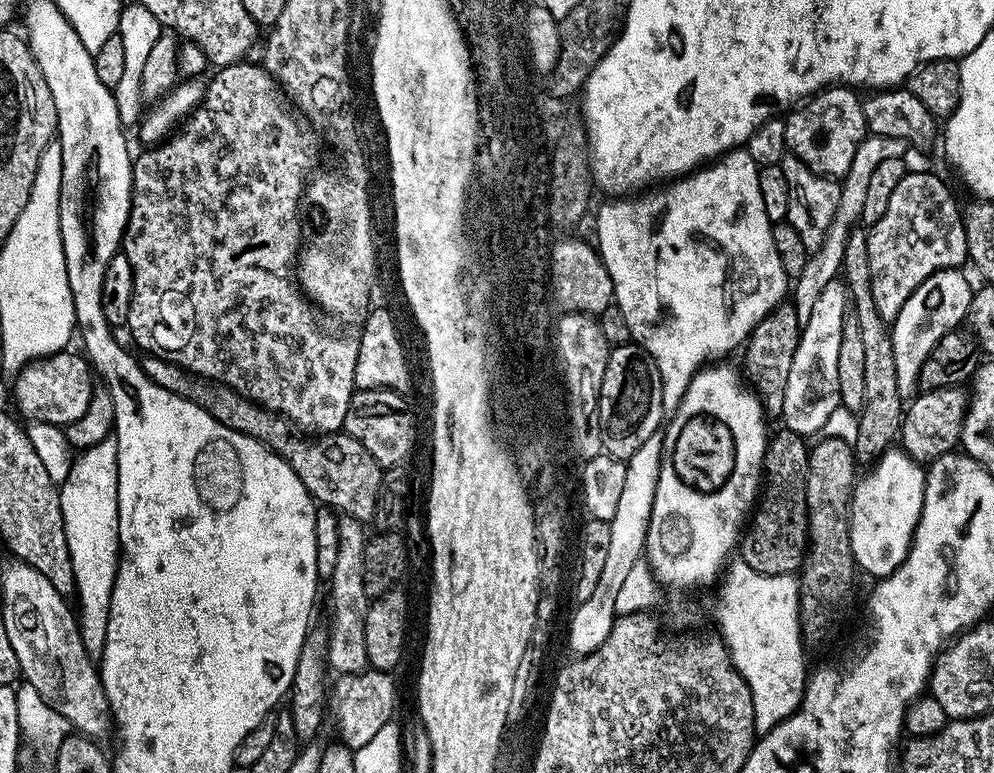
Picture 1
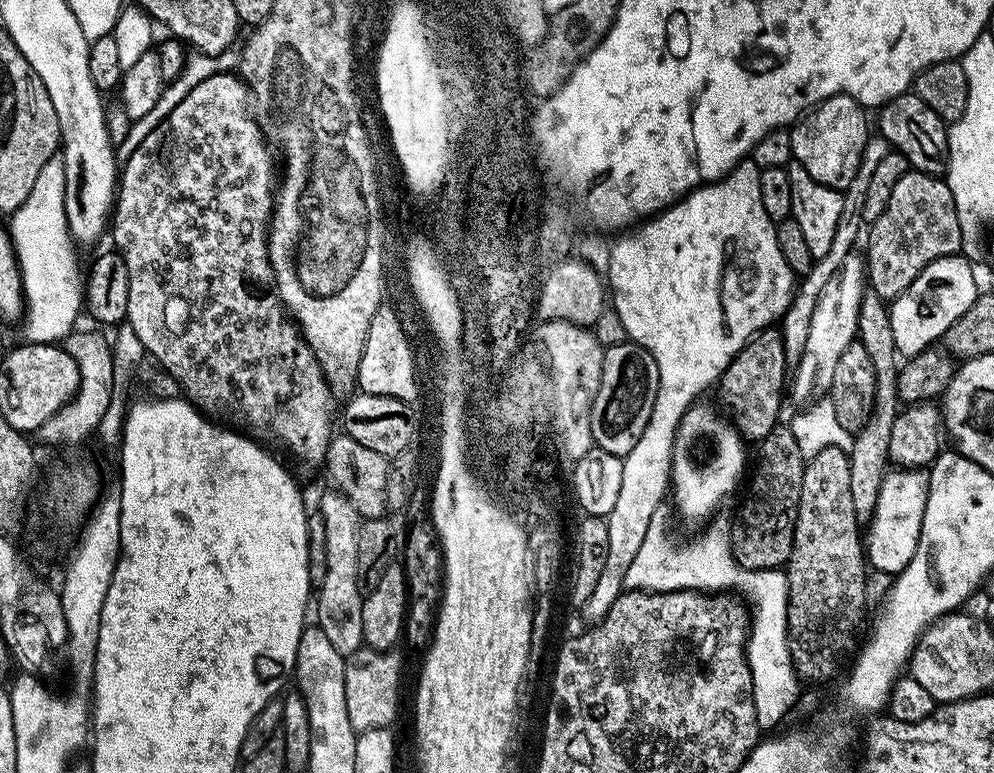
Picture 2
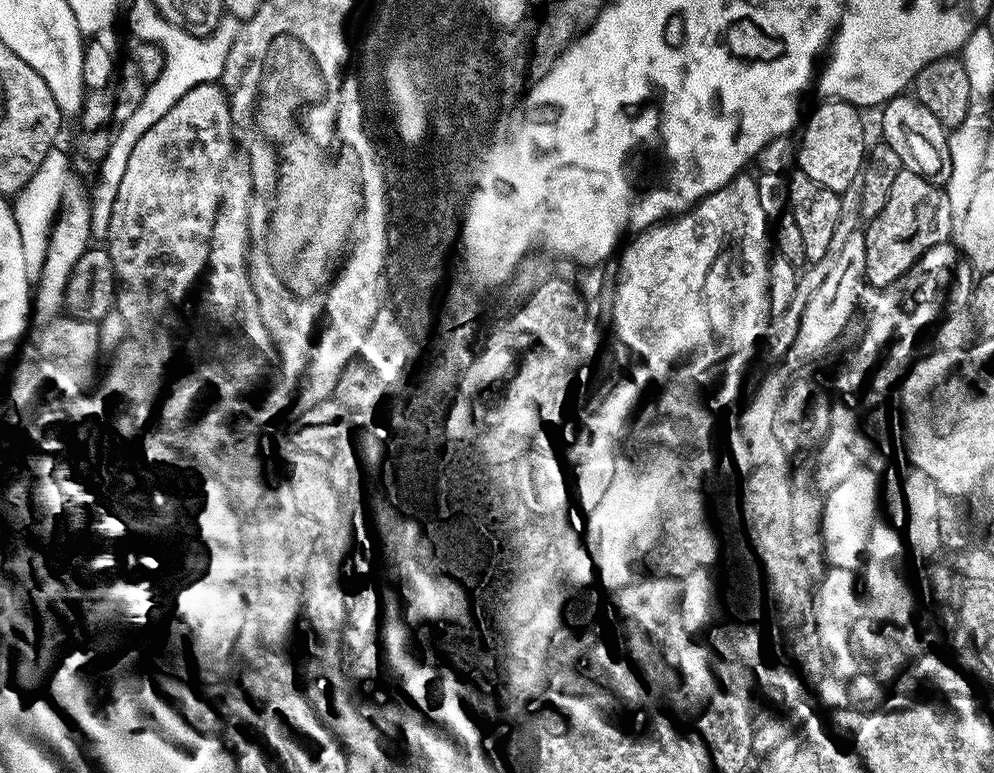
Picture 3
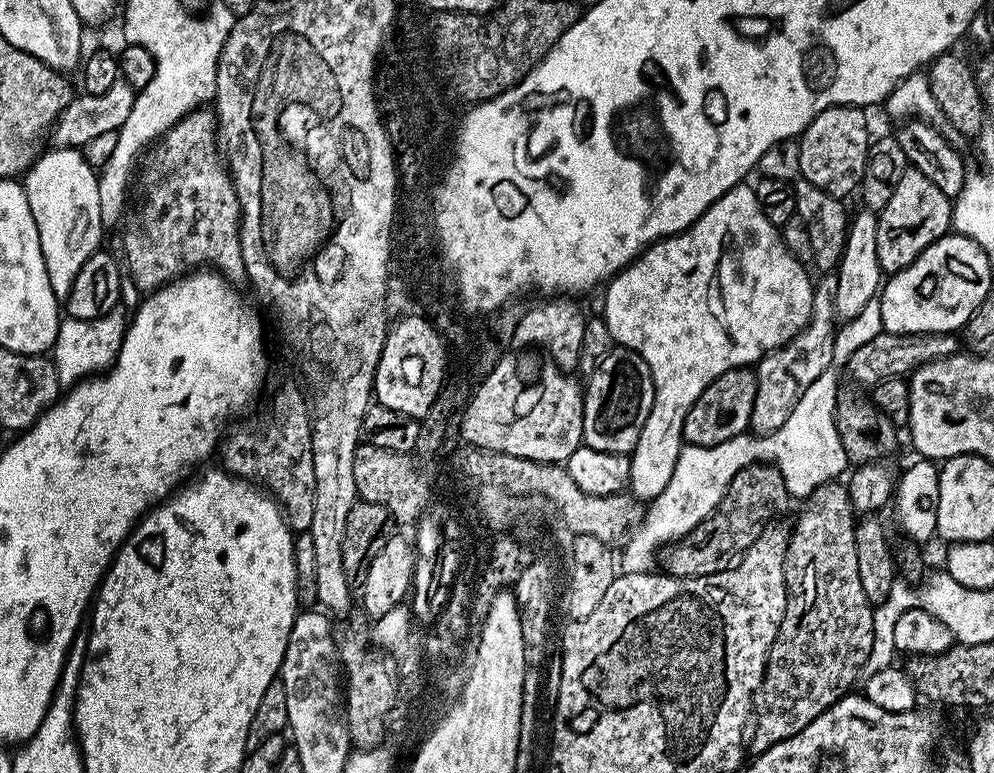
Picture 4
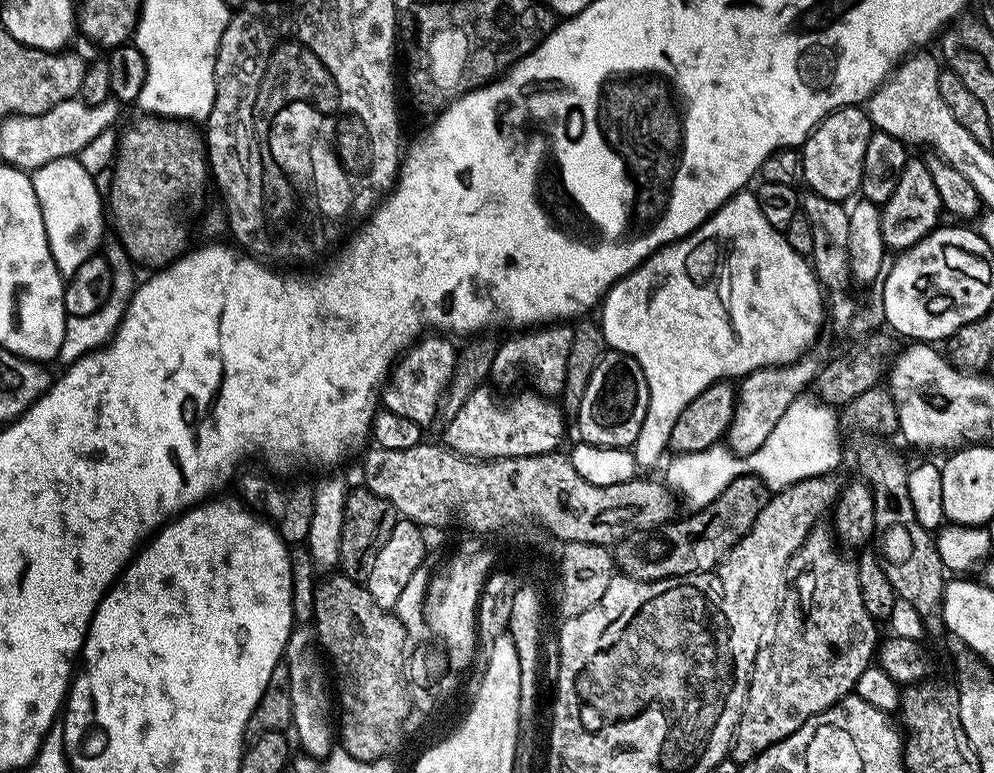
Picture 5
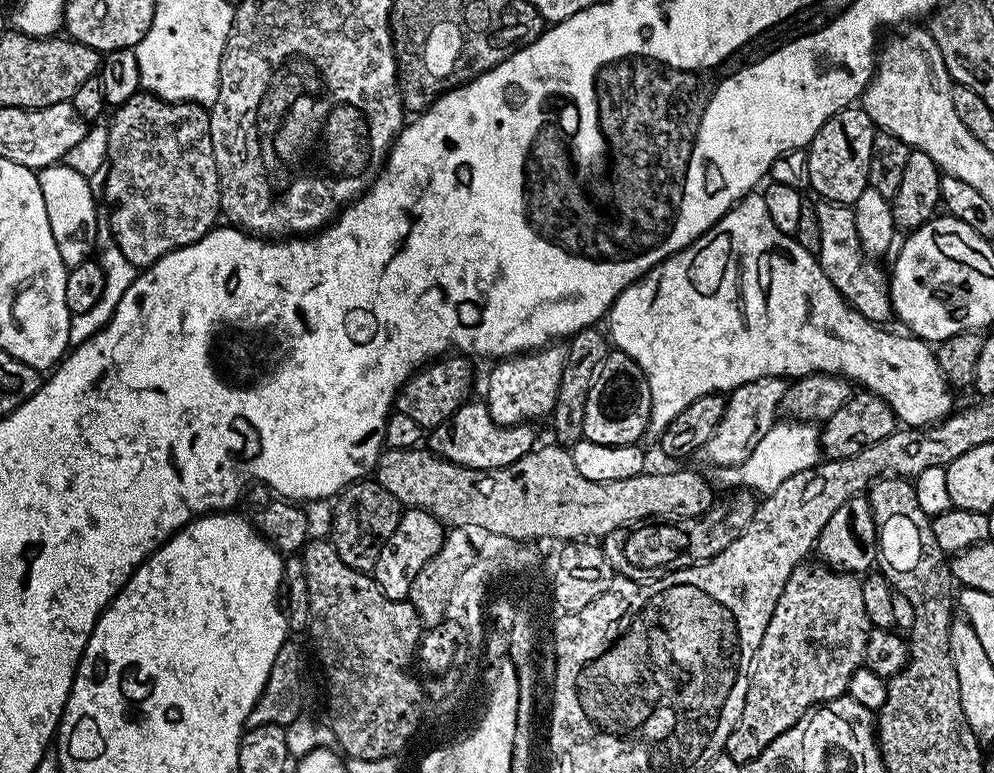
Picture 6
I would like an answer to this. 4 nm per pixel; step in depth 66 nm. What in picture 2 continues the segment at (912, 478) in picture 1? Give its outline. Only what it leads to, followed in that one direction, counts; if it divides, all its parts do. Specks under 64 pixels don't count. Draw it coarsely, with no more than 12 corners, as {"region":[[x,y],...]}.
{"region":[[892,470],[866,524],[866,560],[920,544],[927,471]]}

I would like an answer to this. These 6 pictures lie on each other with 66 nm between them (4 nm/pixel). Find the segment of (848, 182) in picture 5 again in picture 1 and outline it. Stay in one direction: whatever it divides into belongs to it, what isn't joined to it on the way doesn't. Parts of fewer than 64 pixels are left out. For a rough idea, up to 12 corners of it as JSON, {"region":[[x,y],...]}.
{"region":[[833,86],[787,113],[789,153],[842,178],[868,132],[861,97]]}

